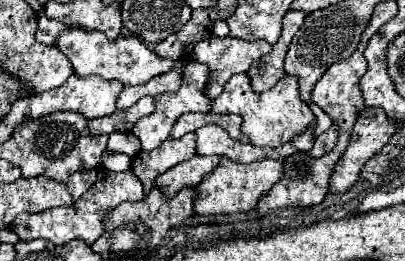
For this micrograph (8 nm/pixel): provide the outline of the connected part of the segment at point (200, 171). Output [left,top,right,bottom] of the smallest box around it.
[156,156,218,198]

